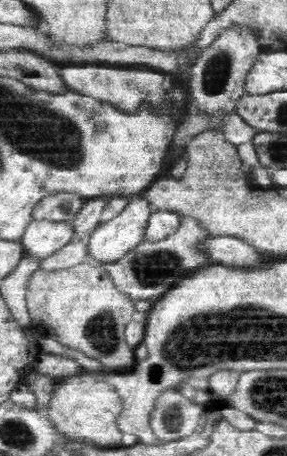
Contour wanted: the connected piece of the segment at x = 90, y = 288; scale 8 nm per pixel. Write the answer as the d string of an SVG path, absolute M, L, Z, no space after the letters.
M90 261L62 270L36 270L25 284L25 301L29 327L44 338L58 342L66 348L81 352L86 358L95 360L104 375L118 374L128 376L134 374L137 360L134 351L128 348L125 341L125 330L136 311L134 304L127 296L120 294L110 281L110 277L102 271L97 263Z

